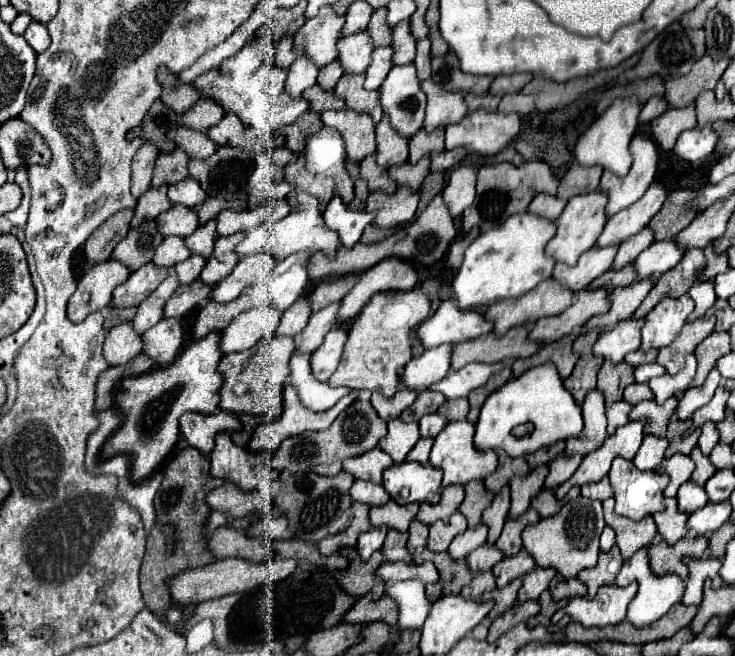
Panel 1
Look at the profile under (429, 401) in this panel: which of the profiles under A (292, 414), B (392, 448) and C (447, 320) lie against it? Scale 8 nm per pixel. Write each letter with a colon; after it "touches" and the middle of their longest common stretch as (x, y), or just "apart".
A: apart
B: touches (407, 421)
C: apart

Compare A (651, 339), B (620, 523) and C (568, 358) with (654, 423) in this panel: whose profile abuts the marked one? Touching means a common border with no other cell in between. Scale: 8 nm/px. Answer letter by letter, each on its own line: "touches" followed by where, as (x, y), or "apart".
A: apart
B: apart
C: apart

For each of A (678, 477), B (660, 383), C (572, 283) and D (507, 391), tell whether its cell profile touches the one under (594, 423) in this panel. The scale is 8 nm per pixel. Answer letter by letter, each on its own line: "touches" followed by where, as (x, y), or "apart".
A: apart
B: apart
C: apart
D: touches (583, 426)

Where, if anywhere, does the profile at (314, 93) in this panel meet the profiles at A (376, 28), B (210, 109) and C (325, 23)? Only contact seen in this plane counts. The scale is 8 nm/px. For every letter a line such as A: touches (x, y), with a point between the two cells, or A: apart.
A: apart
B: apart
C: apart

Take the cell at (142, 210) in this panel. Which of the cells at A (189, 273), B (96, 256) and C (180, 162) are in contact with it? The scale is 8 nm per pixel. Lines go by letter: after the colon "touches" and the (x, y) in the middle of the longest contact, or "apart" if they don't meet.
A: apart
B: touches (131, 218)
C: touches (159, 186)

